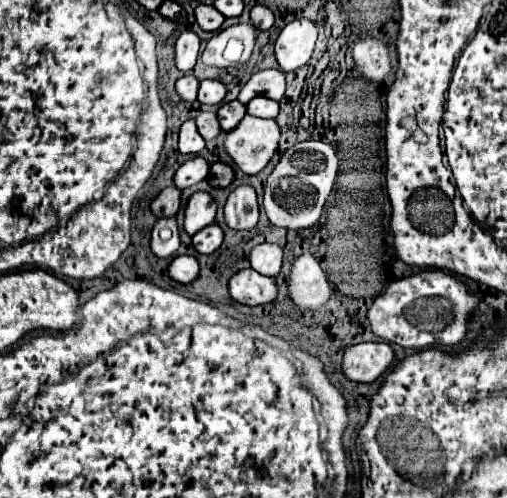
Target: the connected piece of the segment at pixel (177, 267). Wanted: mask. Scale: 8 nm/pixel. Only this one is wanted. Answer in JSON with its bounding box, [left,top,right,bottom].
[168,256,200,284]

